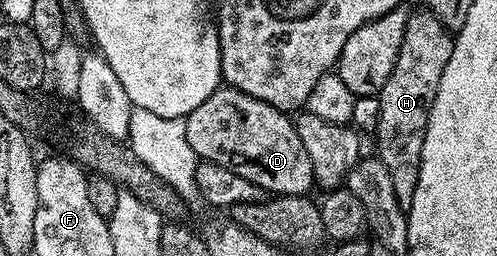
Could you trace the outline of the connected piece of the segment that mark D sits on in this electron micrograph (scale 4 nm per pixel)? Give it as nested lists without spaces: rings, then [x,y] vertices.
[[[220,87],[185,120],[185,135],[196,158],[225,167],[271,195],[301,197],[312,192],[313,163],[309,163],[309,154],[297,136],[294,120],[277,107],[253,99],[245,91]]]

